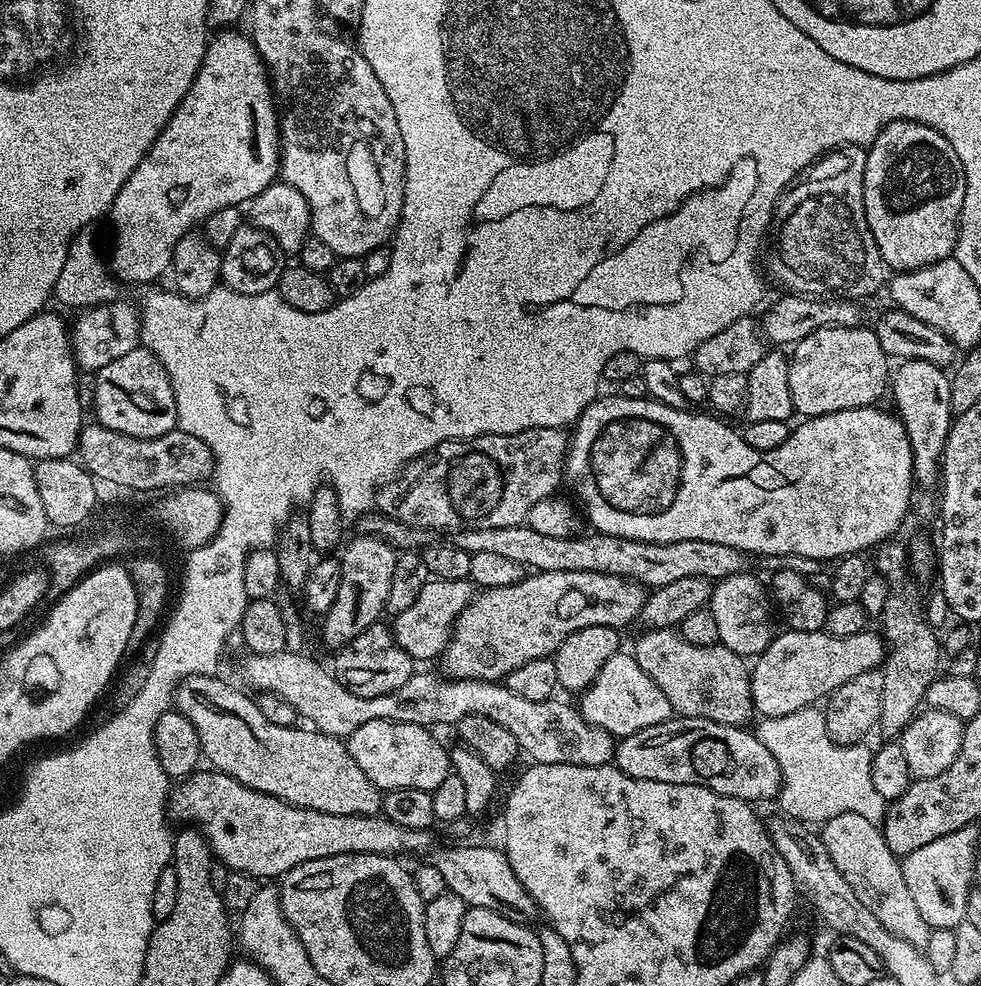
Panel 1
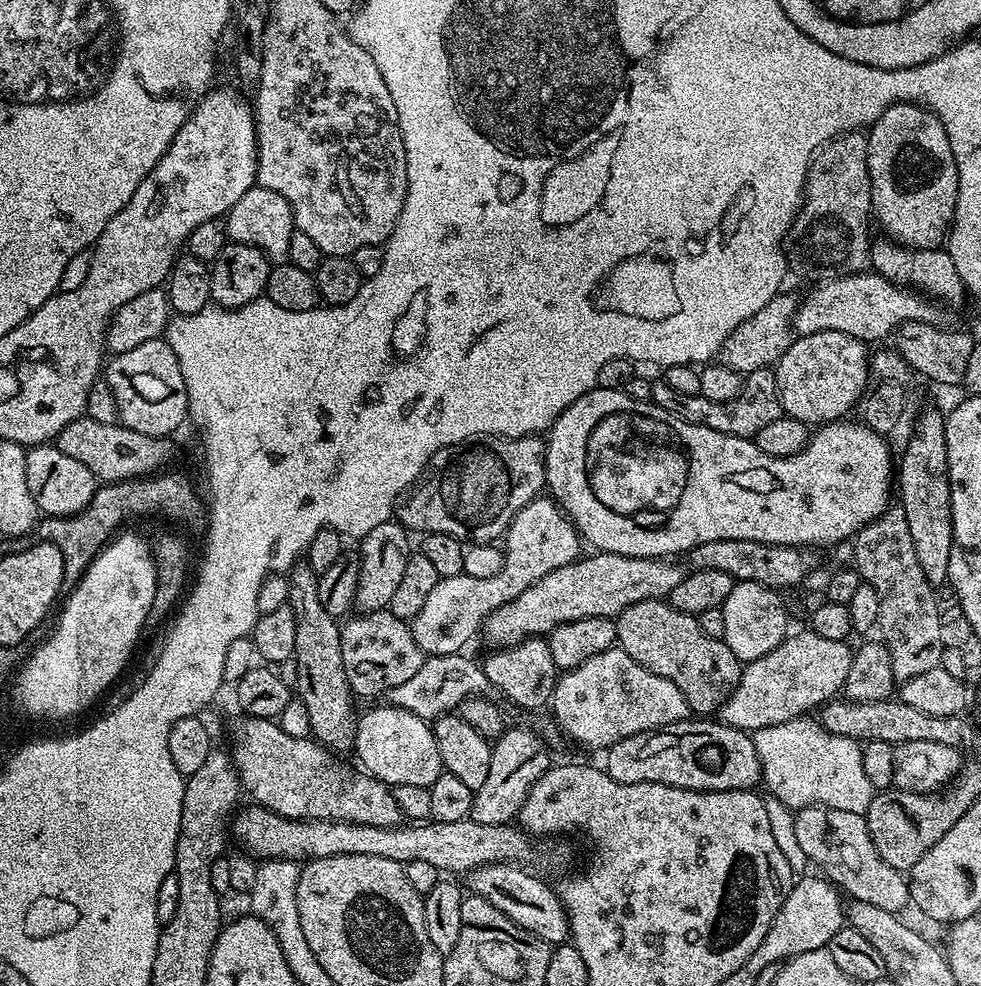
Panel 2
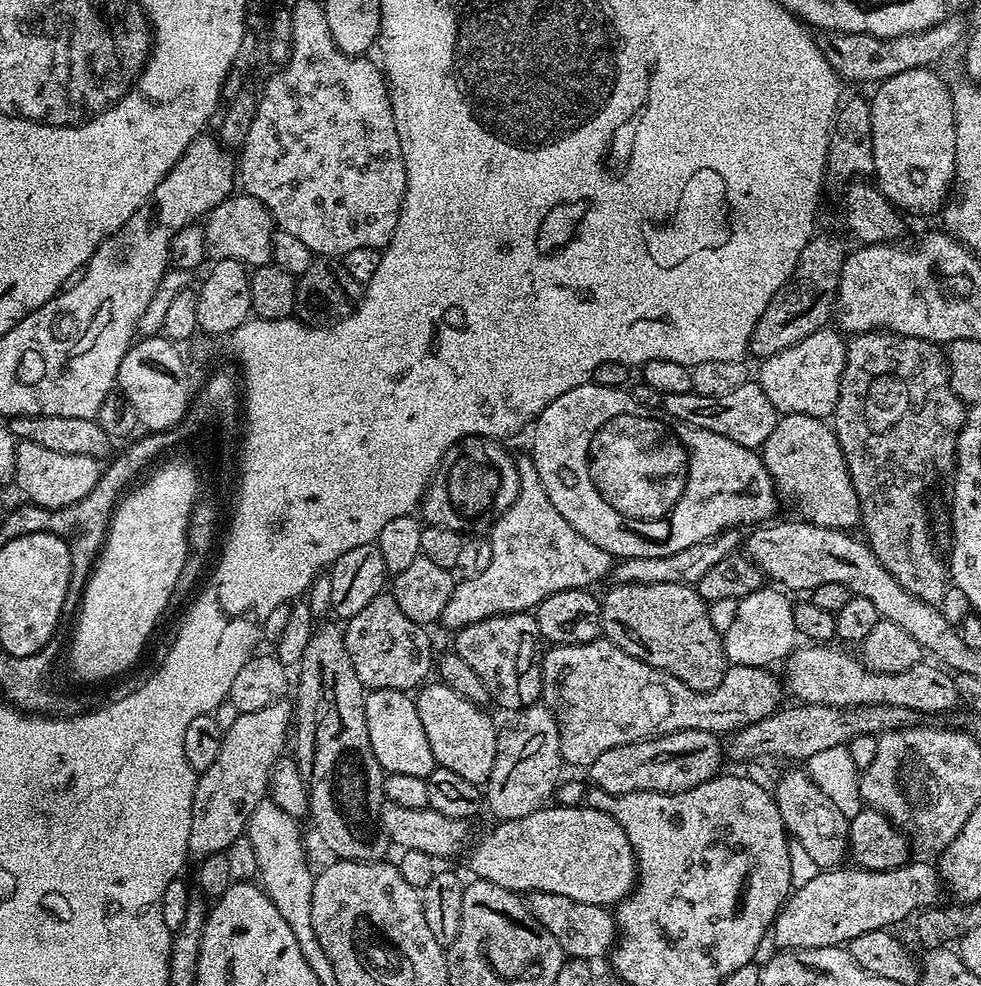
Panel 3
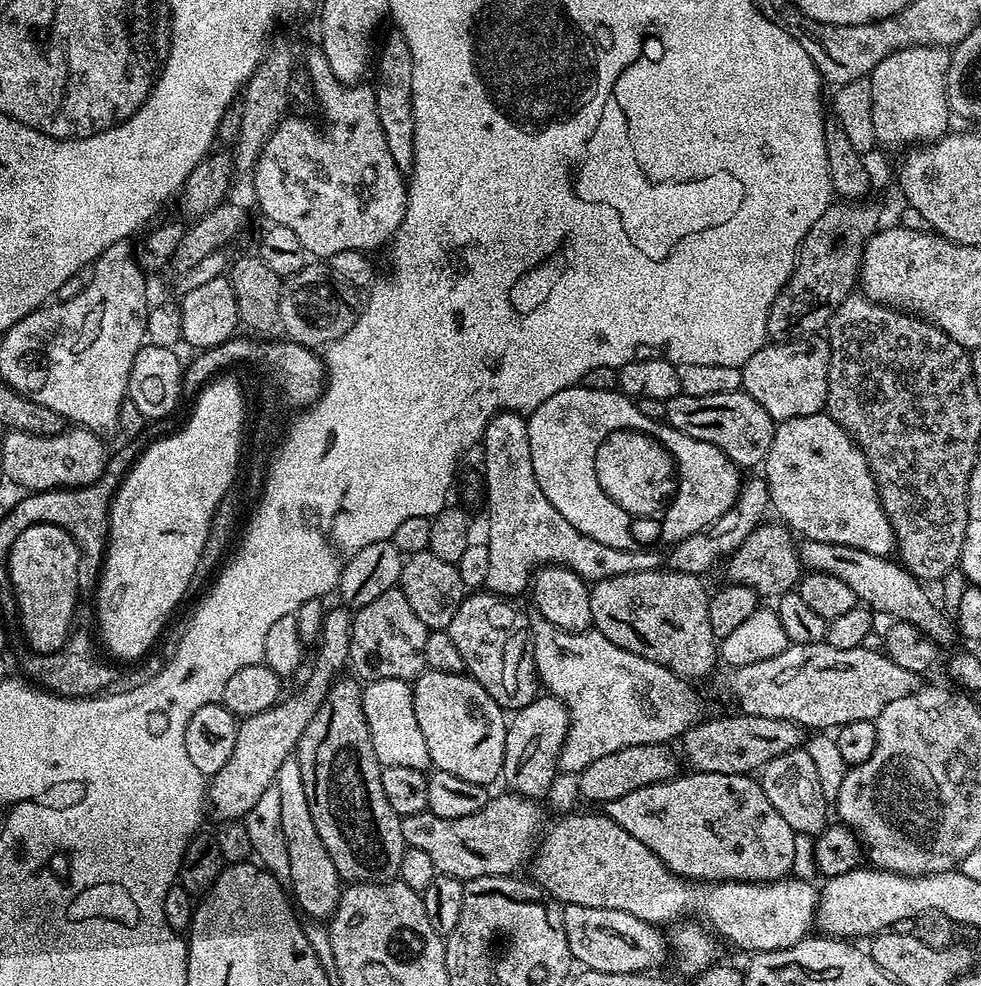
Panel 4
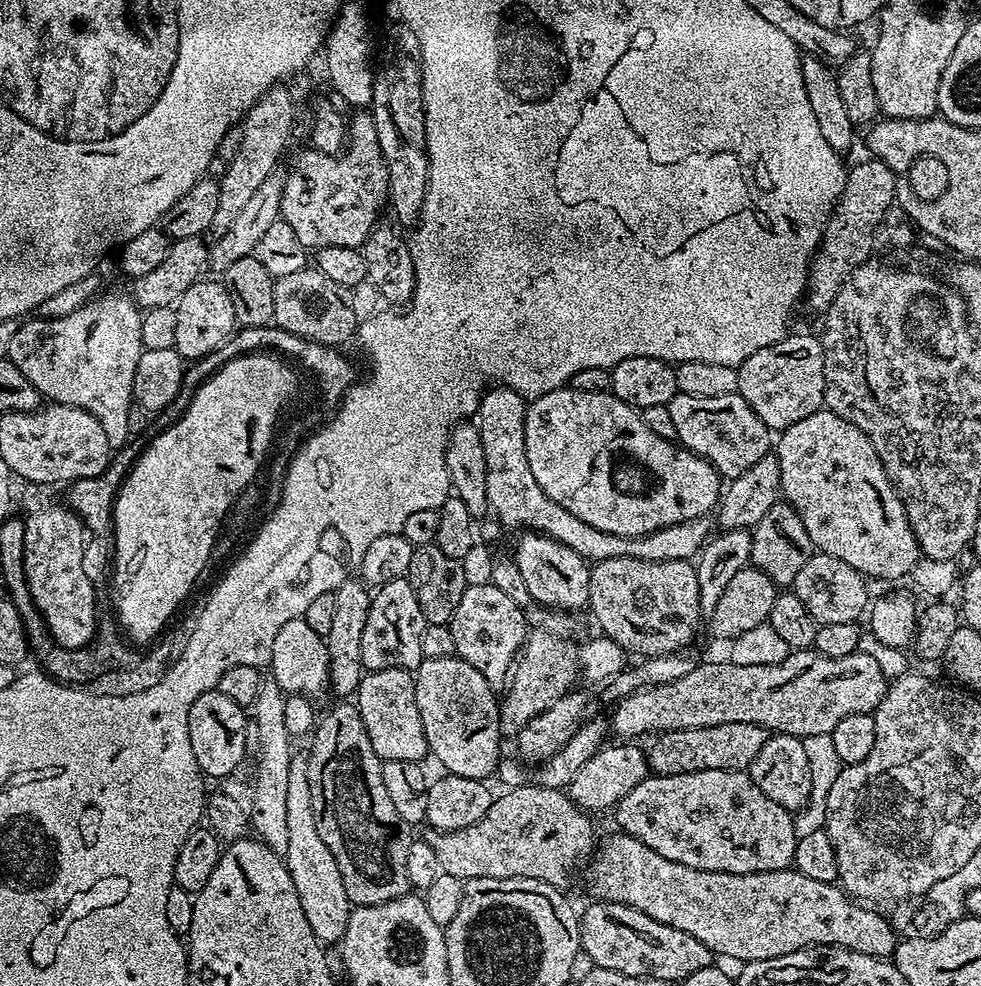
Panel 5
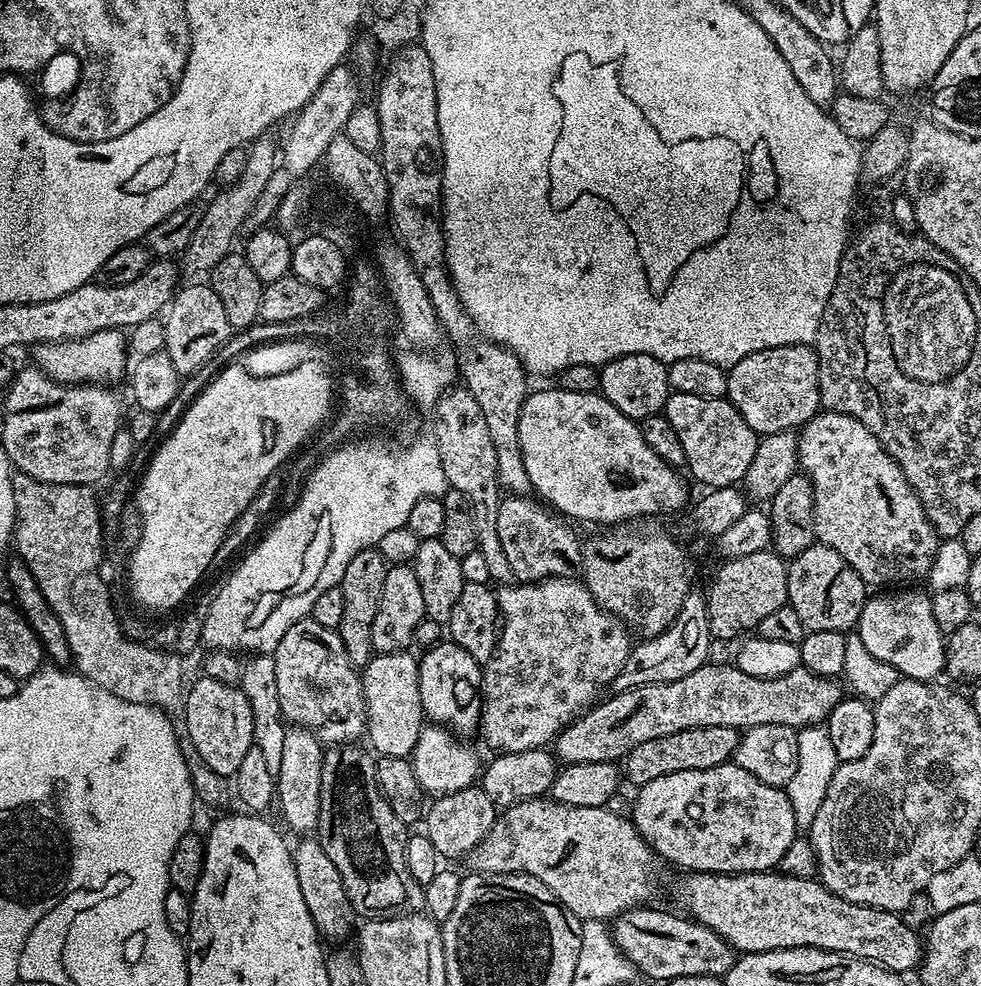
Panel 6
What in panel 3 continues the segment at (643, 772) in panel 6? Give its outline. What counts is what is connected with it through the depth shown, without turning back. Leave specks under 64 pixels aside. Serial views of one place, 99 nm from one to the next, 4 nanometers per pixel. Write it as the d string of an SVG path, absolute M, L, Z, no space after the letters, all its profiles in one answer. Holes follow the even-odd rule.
M799 702L793 705L793 708L781 707L774 715L762 718L762 722L754 722L731 733L726 740L727 755L731 759L733 756L736 760L760 760L763 756L790 756L794 760L804 762L814 754L822 754L822 750L845 747L862 734L879 738L886 732L909 727L914 720L912 711L902 706L871 704L839 708Z

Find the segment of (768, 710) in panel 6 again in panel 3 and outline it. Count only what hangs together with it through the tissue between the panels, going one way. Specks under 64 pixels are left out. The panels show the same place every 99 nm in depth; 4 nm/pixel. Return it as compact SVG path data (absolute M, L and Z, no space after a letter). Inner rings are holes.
M808 642L803 646L805 648L797 647L783 665L787 691L789 688L801 704L825 704L839 708L885 704L908 708L913 714L948 712L958 704L959 694L955 689L953 673L945 670L939 663L921 662L898 674L882 674L869 672L864 667L863 660L853 653L852 657L840 648L832 648L836 646L829 646L824 642Z

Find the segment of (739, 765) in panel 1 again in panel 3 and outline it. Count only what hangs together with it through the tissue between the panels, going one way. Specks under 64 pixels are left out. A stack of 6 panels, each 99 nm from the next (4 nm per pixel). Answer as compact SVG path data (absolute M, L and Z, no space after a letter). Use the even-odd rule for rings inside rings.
M678 730L674 734L639 740L626 746L614 746L606 754L594 758L586 775L599 791L611 796L631 792L685 792L702 782L721 775L720 763L726 760L726 748L721 737L706 730Z

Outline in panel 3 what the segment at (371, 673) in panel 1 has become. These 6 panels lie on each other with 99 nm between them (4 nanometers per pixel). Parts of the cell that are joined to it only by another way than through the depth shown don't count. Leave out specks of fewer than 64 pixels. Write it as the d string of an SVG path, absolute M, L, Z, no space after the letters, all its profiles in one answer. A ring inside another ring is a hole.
M390 594L365 599L362 610L351 616L342 628L346 652L365 689L389 688L399 692L419 689L433 671L434 655L428 632L425 625L410 622Z

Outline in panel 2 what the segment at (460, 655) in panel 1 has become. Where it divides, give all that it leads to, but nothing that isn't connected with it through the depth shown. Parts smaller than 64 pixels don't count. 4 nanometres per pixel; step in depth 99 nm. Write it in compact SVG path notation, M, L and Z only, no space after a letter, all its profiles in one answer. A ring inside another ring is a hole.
M597 551L596 556L585 555L573 564L562 566L546 578L534 582L514 602L498 606L484 620L482 636L497 649L523 644L529 638L547 637L560 624L582 618L613 618L643 600L671 597L674 586L686 575L676 562L646 556L619 556L613 552ZM588 556L588 557L587 557Z

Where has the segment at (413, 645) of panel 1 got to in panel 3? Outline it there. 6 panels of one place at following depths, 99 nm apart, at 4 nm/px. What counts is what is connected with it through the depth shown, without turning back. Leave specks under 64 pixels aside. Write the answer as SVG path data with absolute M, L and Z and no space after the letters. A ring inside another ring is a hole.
M531 455L516 460L520 479L518 498L499 516L490 529L494 558L490 567L478 578L466 578L457 583L442 613L442 624L459 630L491 616L505 616L511 612L531 613L550 594L569 592L575 588L591 589L591 584L609 579L614 557L602 546L594 546L590 538L578 534L550 502L550 494L538 478Z

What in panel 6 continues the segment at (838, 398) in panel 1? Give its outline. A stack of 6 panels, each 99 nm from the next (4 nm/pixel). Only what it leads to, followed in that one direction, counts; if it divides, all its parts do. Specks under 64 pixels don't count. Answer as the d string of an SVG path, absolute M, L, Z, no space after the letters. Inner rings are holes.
M791 344L790 346L774 346L766 350L758 350L742 362L727 369L728 395L731 402L746 418L746 422L760 436L769 436L775 432L790 432L799 430L821 411L820 383L818 382L818 358L816 350L810 344Z

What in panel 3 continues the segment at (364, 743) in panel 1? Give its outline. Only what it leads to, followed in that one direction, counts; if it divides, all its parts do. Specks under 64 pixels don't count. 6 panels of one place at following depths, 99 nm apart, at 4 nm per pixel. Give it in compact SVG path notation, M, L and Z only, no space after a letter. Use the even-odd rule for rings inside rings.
M389 688L369 691L366 702L366 730L370 734L370 750L378 758L385 773L414 774L414 778L426 778L438 767L430 742L426 742L426 730L422 718L418 718L415 699L407 691Z

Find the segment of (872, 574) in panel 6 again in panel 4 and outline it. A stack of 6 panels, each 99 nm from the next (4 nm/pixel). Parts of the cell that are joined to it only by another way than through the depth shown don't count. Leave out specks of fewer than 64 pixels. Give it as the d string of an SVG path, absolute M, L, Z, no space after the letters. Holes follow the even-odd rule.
M815 412L809 416L799 416L798 418L790 418L789 420L781 420L777 423L776 433L770 442L770 450L768 456L764 459L762 465L762 478L768 484L768 499L770 501L770 508L773 513L777 512L779 519L797 537L804 540L814 540L816 542L830 542L838 546L850 546L858 550L866 550L866 554L874 554L875 556L891 557L896 547L896 535L890 526L890 518L886 518L886 510L882 510L882 502L880 495L876 489L876 483L872 477L870 466L866 462L866 458L862 454L855 442L850 438L850 434L846 430L842 430L842 426L838 426L838 422L834 422L834 418L825 414L824 412Z

